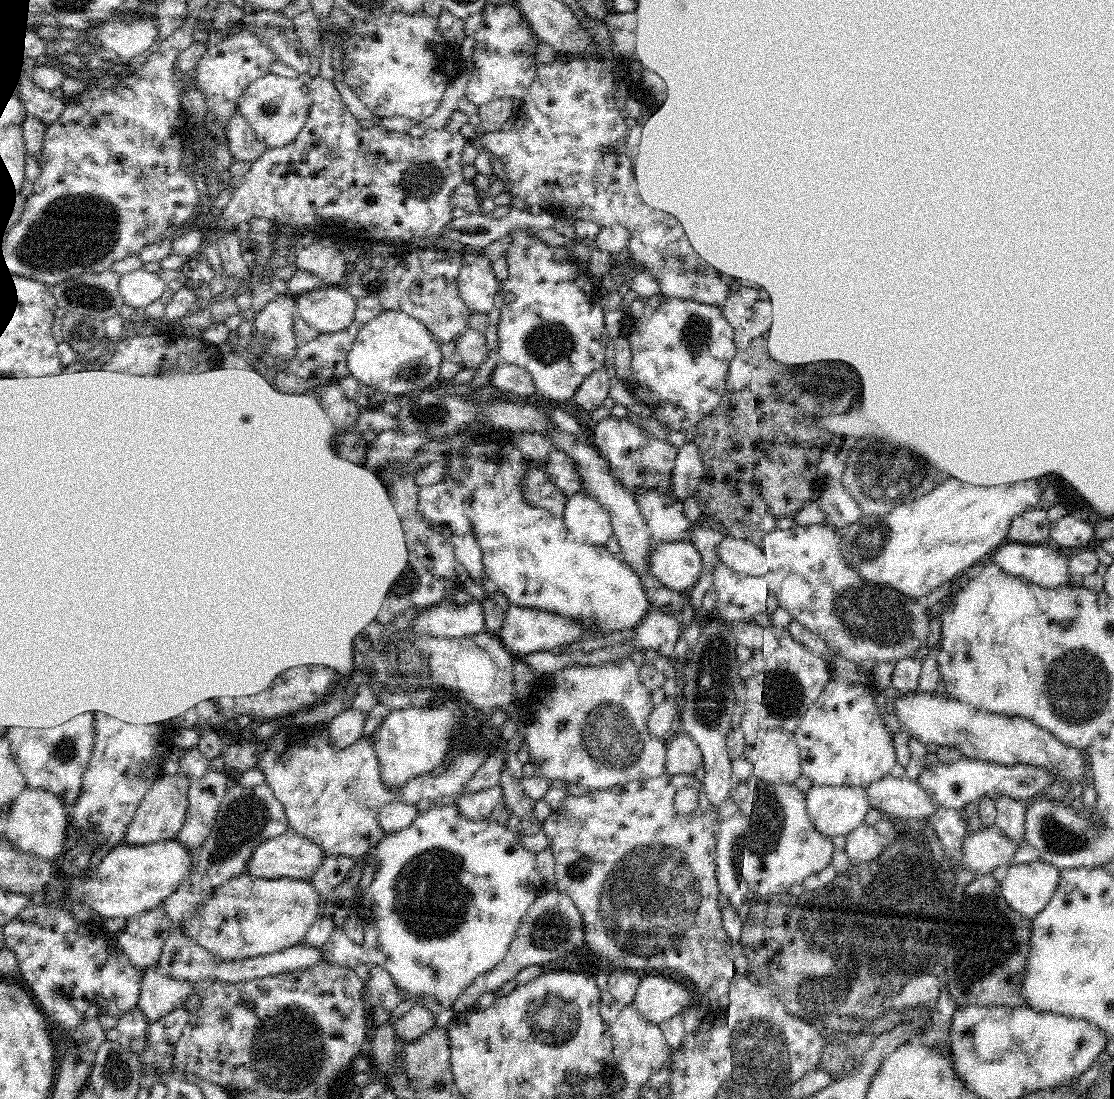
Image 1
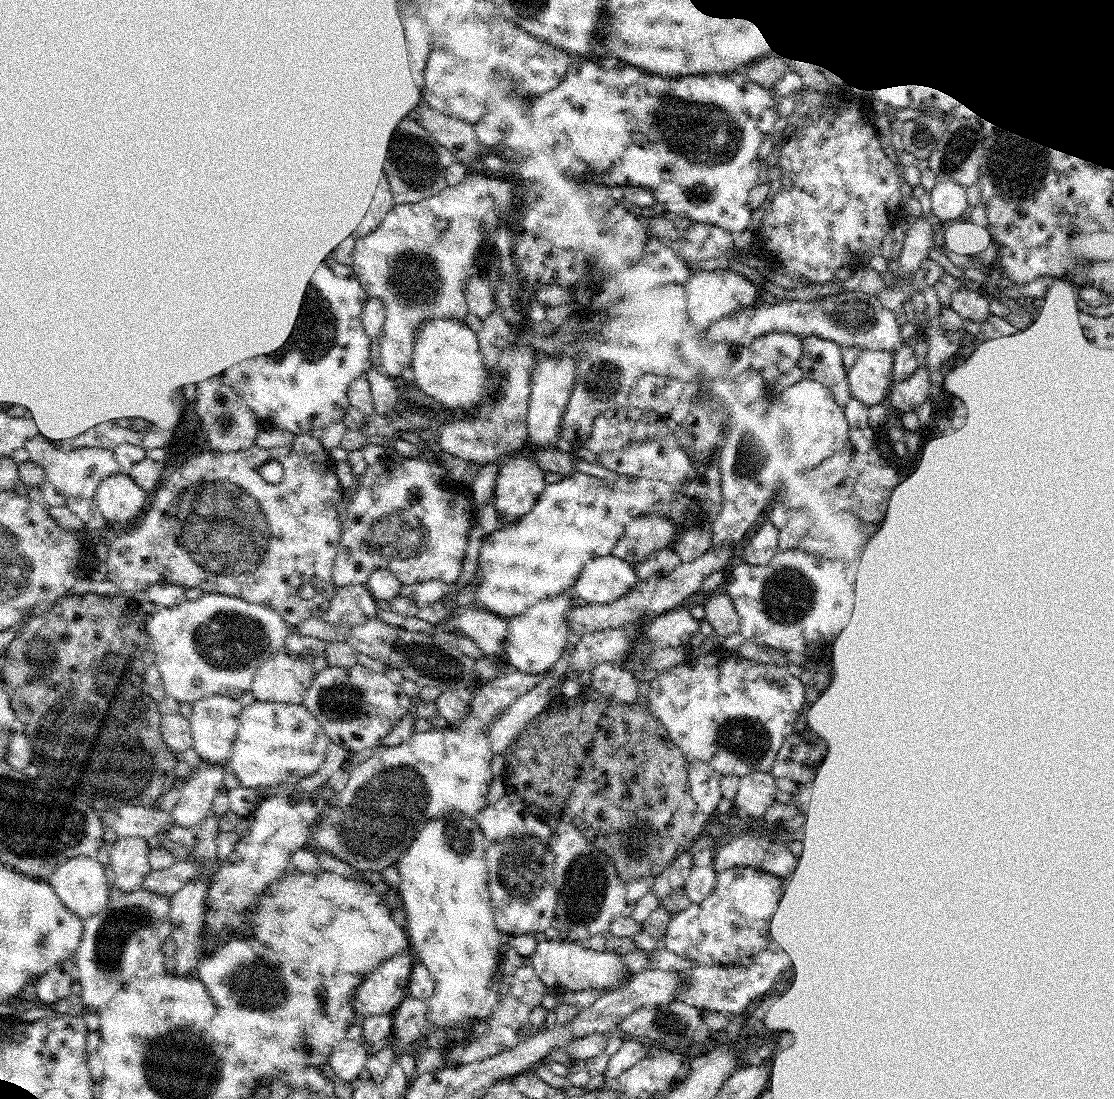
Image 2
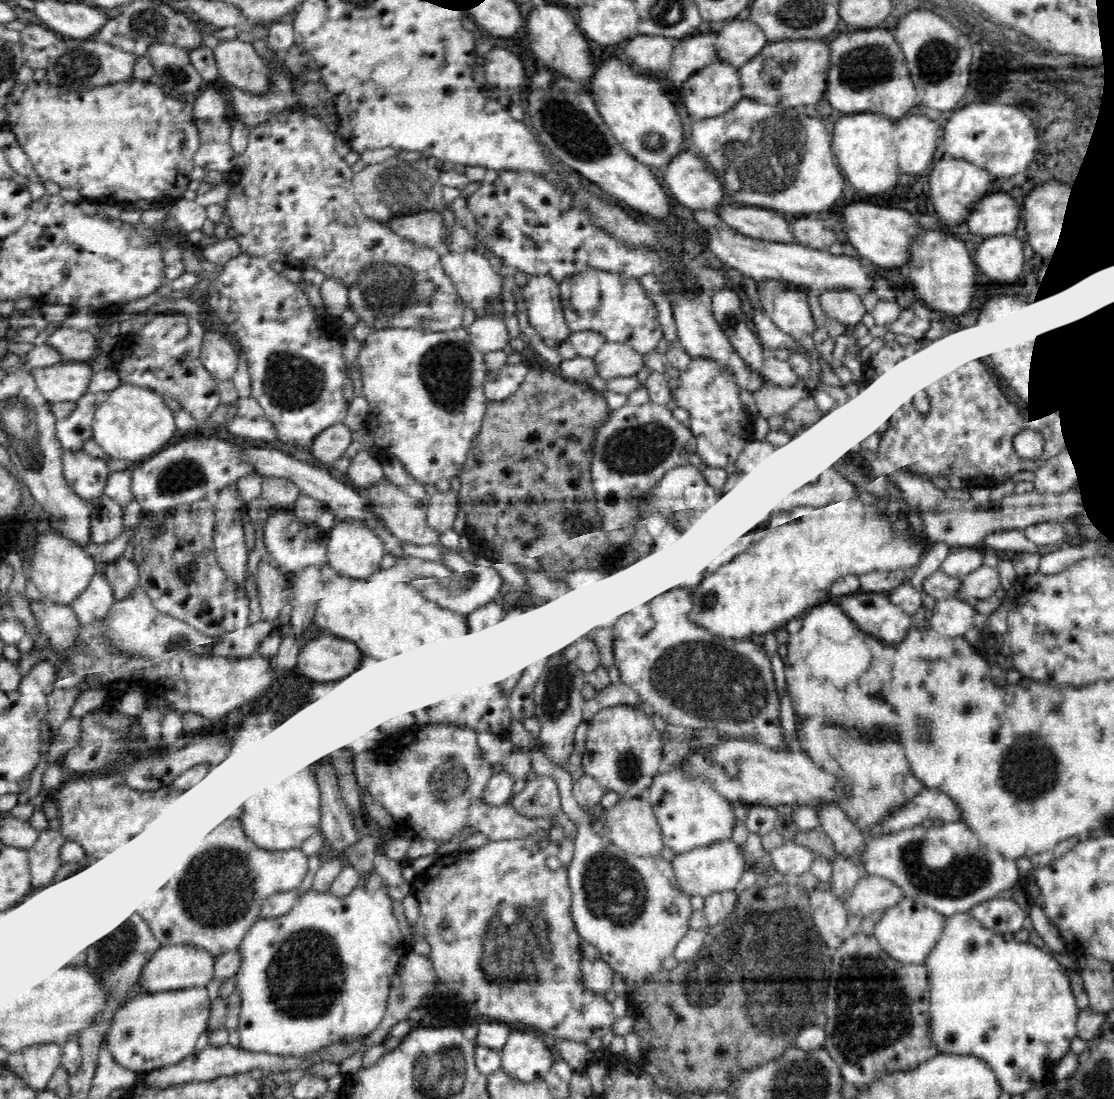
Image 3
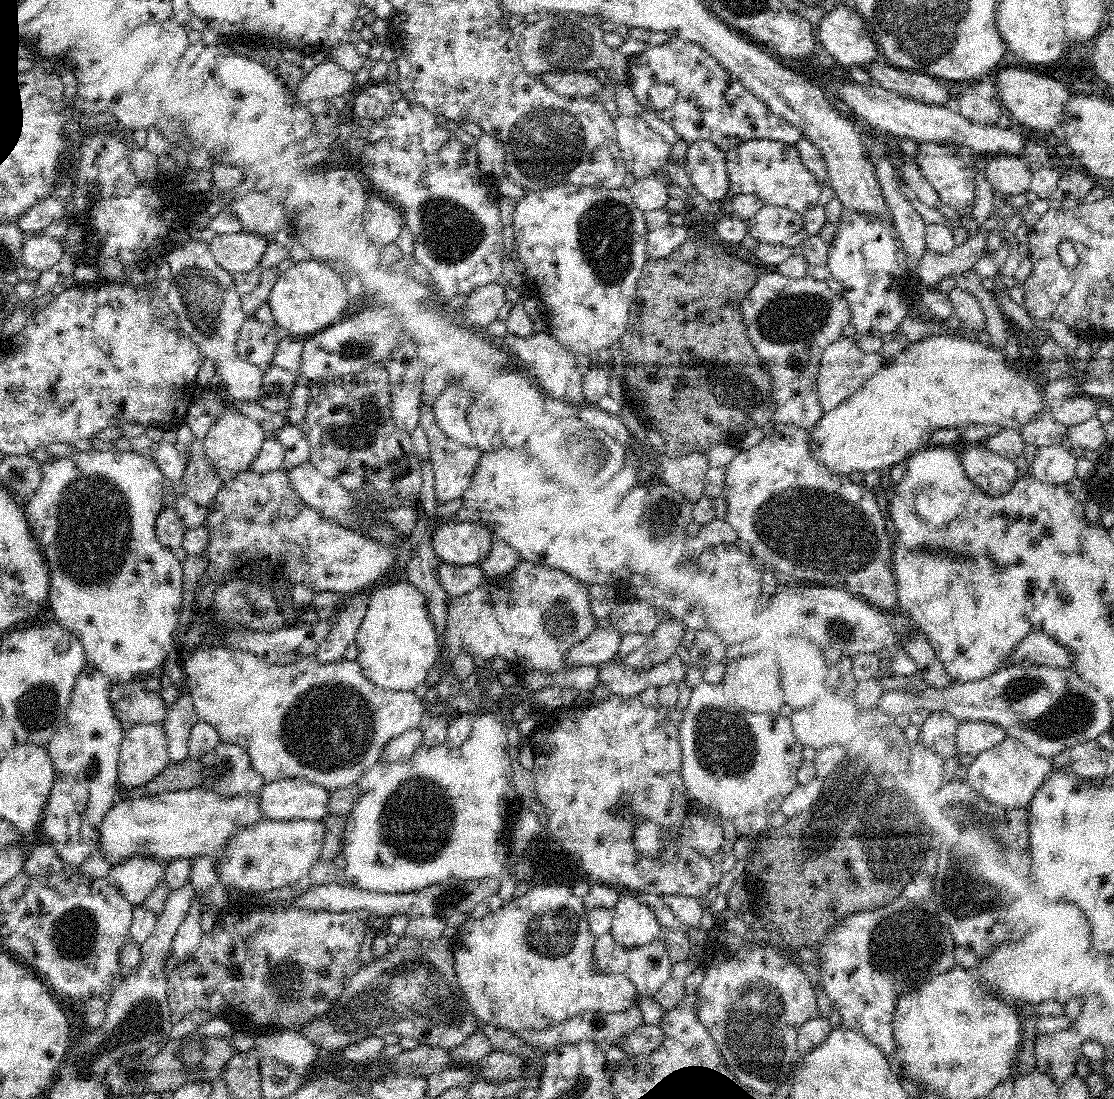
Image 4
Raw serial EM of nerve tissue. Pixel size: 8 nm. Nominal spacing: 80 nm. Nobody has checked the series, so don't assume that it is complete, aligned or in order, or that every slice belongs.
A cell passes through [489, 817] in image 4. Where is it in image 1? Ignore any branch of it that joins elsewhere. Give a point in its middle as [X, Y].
[450, 892]

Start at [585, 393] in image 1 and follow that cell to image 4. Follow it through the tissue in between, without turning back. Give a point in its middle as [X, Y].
[482, 309]

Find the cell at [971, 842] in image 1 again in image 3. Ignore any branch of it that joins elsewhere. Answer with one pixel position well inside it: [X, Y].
[872, 894]

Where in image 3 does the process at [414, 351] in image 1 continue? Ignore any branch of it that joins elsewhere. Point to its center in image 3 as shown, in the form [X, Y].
[133, 424]

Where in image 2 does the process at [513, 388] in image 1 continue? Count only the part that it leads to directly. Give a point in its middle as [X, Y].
[760, 550]

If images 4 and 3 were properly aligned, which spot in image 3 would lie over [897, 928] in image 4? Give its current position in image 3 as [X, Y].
[789, 1067]

